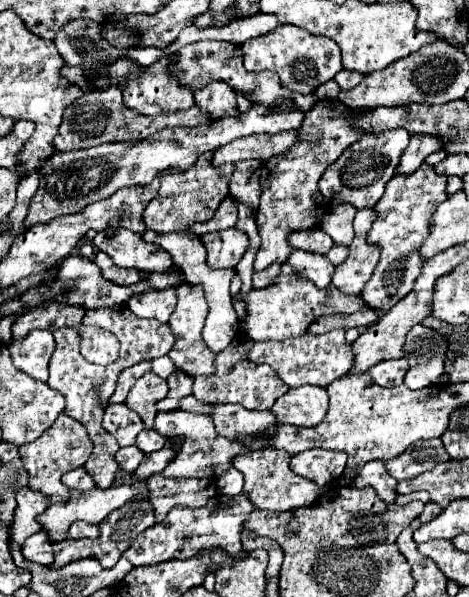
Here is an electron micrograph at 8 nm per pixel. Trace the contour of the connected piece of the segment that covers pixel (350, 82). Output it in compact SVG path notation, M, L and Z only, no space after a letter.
M349 69L339 71L337 77L335 77L335 81L339 83L339 87L345 89L345 91L347 89L353 89L361 79L363 79L363 73L355 73L355 71L349 71Z

